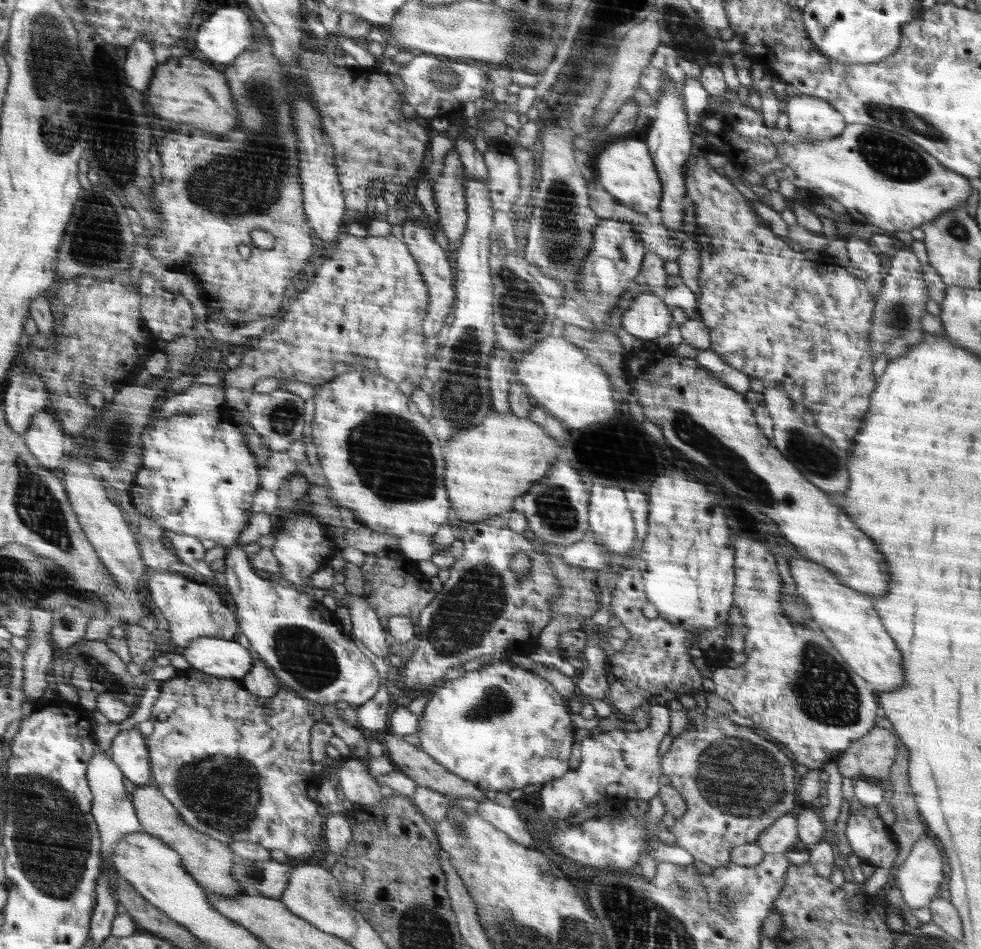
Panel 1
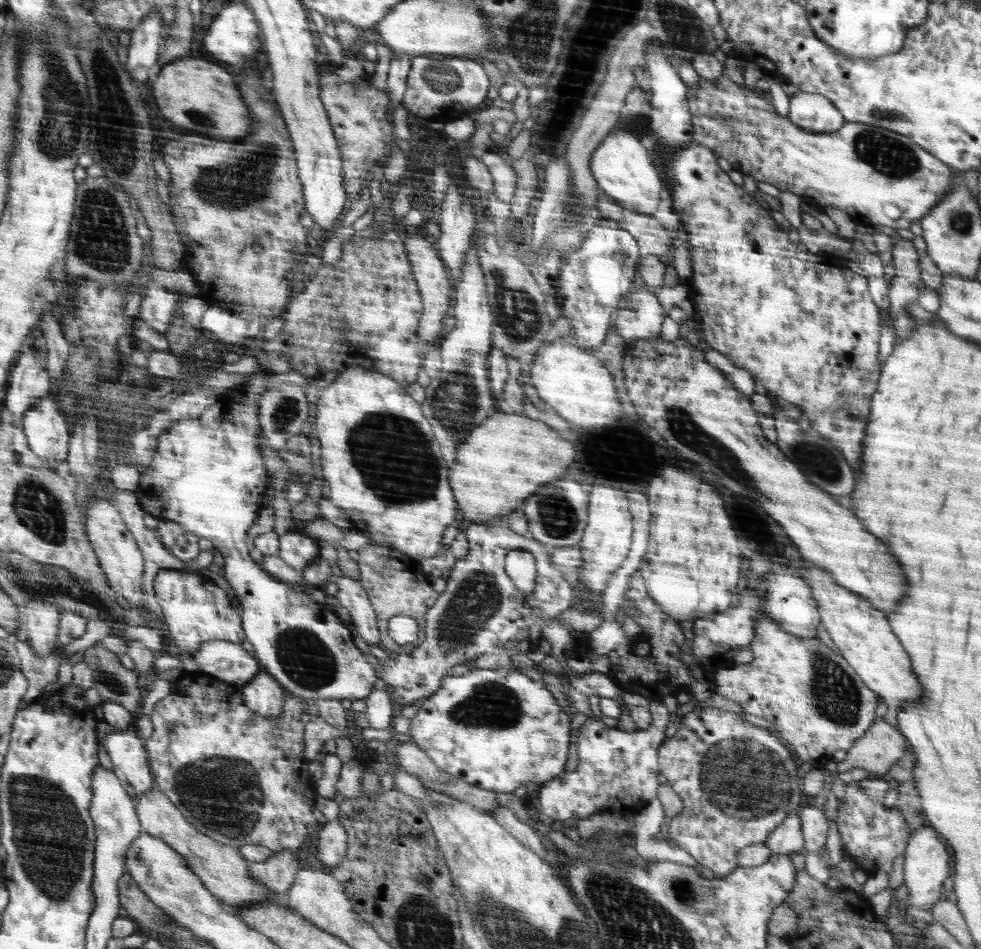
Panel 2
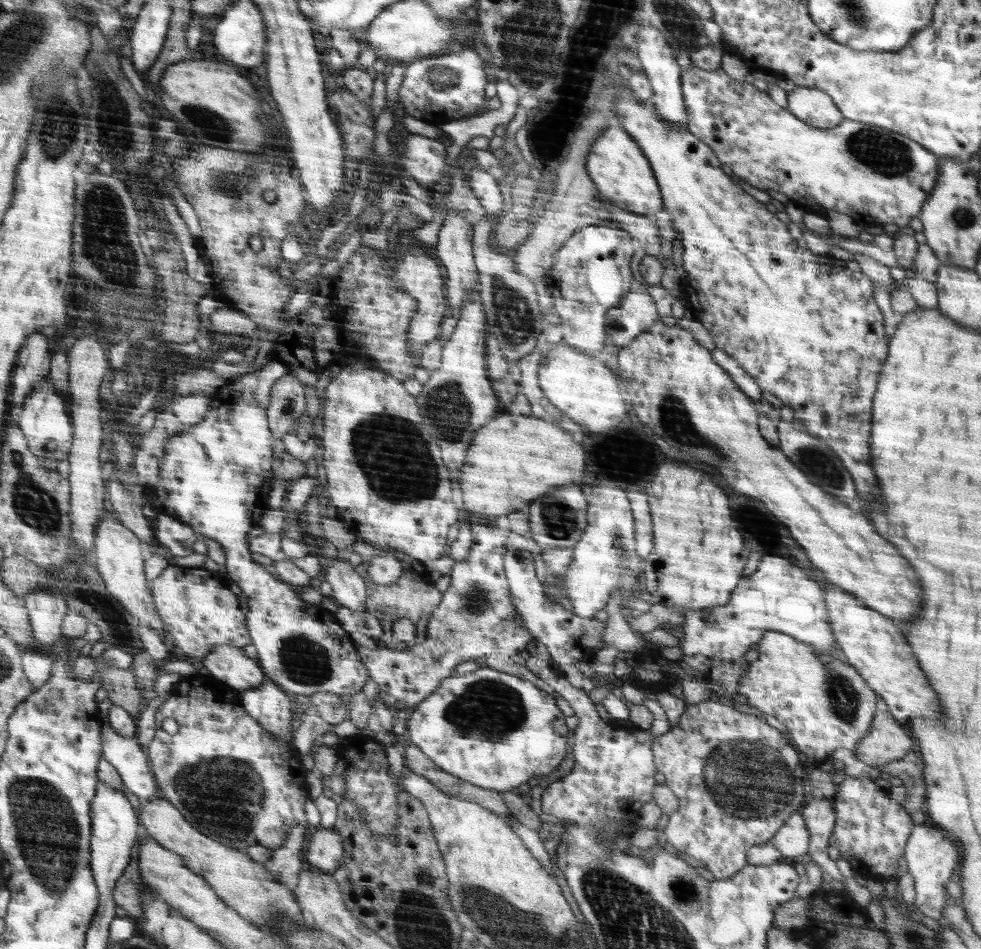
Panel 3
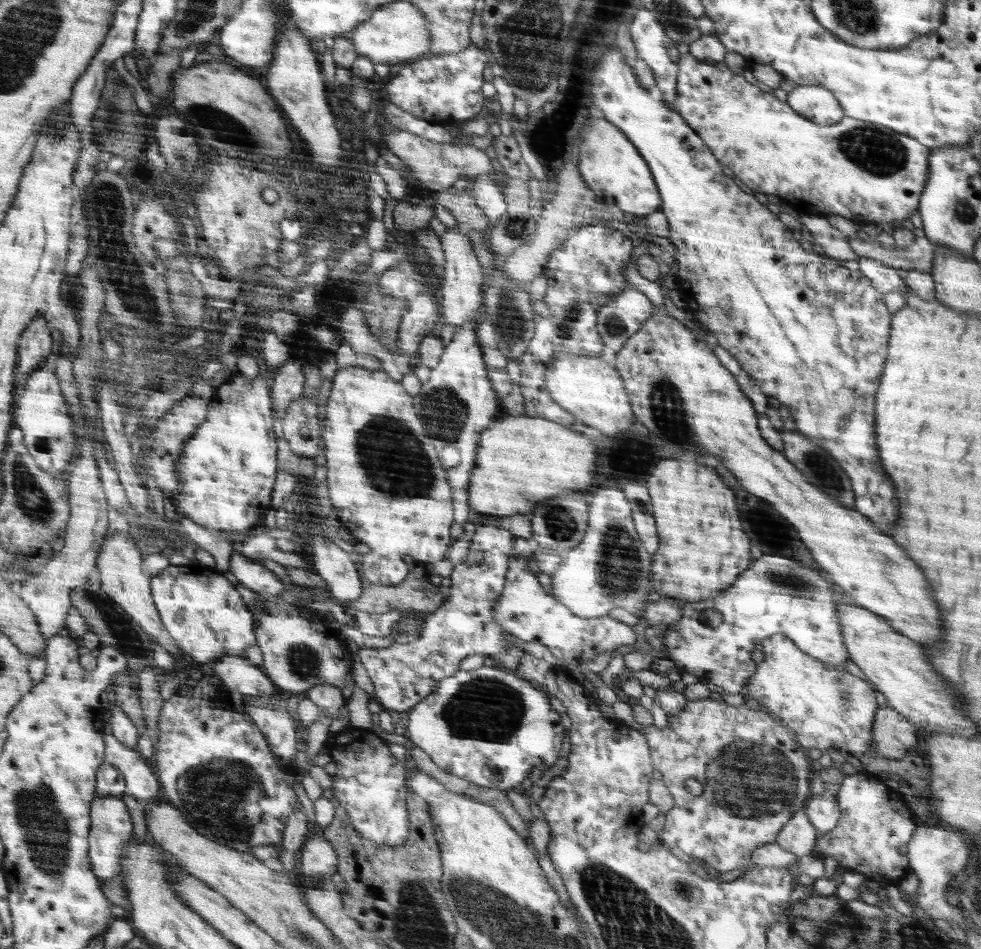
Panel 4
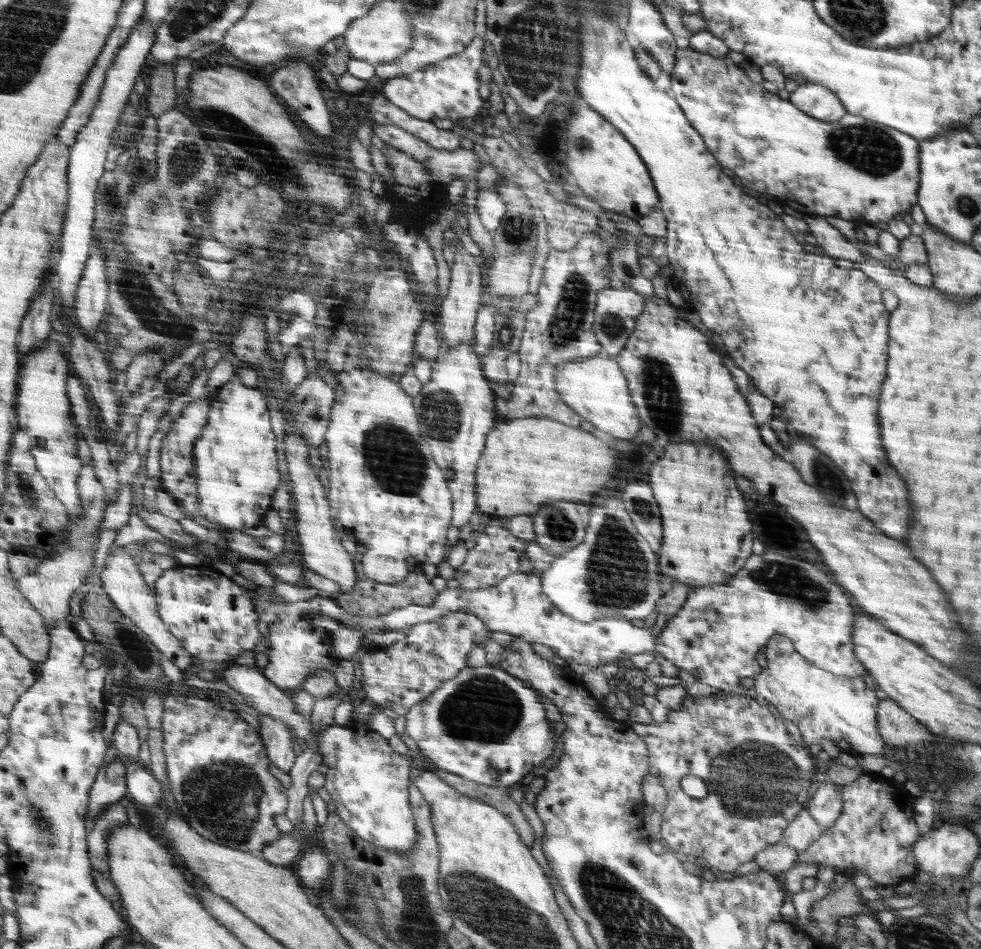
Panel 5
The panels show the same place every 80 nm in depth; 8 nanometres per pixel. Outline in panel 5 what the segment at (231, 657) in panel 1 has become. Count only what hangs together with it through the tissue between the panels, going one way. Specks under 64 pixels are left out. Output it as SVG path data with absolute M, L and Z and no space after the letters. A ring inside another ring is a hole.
M228 662L230 666L222 672L224 682L240 694L244 694L249 701L248 704L255 708L259 713L269 714L272 718L284 721L297 738L302 738L306 742L313 734L311 734L311 722L308 716L304 716L297 710L293 699L284 694L284 689L278 688L273 682L261 673L258 668L247 668L244 666L236 666L233 662Z

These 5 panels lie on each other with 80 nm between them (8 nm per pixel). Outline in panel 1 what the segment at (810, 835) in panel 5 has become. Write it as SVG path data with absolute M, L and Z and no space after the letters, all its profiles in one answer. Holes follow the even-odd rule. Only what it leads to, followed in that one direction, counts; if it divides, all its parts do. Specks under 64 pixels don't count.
M786 813L761 832L755 842L765 853L784 853L799 841L797 819Z

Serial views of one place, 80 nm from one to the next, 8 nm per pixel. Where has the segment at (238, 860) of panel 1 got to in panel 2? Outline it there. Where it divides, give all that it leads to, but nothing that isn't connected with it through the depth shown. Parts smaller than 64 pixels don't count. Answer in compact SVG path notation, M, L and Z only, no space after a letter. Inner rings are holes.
M284 850L273 853L264 863L250 863L251 876L267 888L274 889L286 899L288 889L293 886L301 870L296 850Z

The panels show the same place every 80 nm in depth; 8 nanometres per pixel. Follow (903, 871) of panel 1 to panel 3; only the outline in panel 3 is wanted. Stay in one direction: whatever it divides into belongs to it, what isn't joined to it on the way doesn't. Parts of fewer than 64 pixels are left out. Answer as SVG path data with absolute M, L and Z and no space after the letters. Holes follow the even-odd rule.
M920 825L912 831L912 836L908 839L904 860L906 860L908 874L913 878L915 905L925 916L939 920L944 908L942 904L946 902L944 886L950 880L954 868L960 864L960 852L956 844L944 836L944 830Z

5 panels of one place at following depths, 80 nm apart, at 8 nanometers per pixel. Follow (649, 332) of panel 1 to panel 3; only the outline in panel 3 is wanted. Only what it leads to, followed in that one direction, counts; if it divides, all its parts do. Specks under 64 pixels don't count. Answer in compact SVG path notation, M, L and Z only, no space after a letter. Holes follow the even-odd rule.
M635 287L624 296L618 308L608 310L607 335L614 346L622 348L639 334L650 331L659 319L654 299L642 287Z

